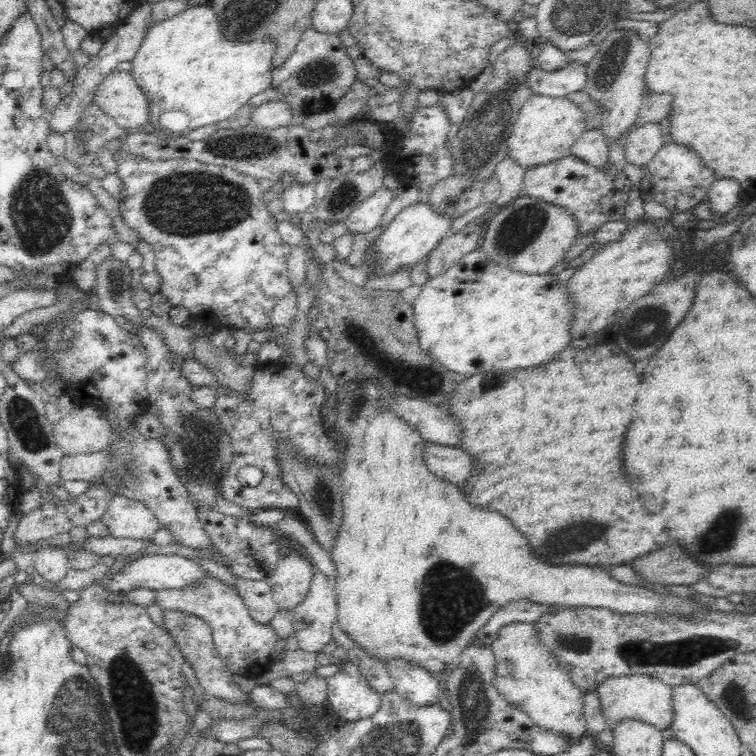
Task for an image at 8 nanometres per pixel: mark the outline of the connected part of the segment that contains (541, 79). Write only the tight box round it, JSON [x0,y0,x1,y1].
[527,62,587,98]

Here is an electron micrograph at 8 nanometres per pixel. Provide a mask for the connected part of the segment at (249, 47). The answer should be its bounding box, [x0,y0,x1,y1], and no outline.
[131,2,276,132]

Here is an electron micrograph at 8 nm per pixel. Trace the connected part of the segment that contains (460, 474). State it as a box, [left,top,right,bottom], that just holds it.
[422,441,476,486]

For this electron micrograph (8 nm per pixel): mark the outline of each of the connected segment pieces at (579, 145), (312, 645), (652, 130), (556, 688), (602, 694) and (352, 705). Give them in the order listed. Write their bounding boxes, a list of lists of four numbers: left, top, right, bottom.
[[570,128,611,169],[293,570,337,655],[624,122,662,167],[490,622,586,742],[597,676,674,731],[326,660,381,723]]

